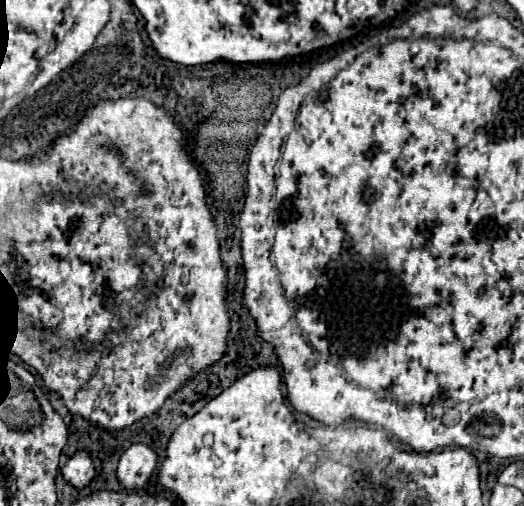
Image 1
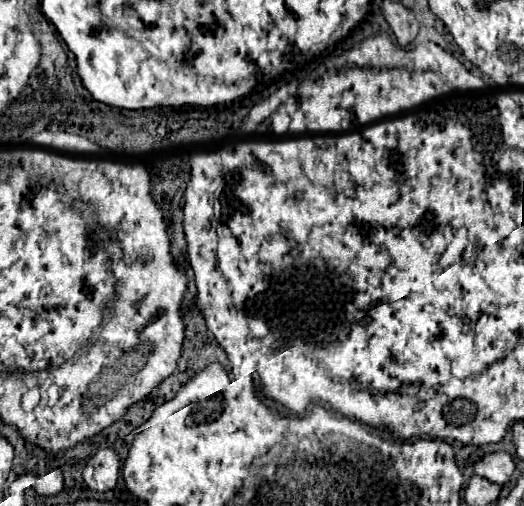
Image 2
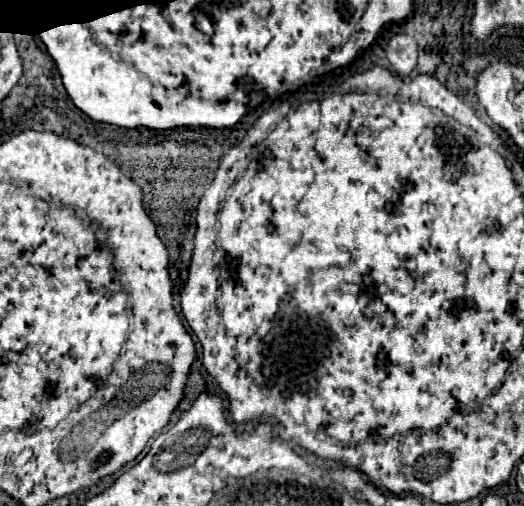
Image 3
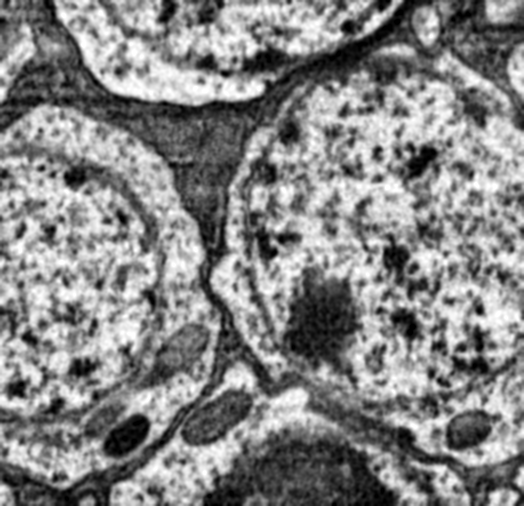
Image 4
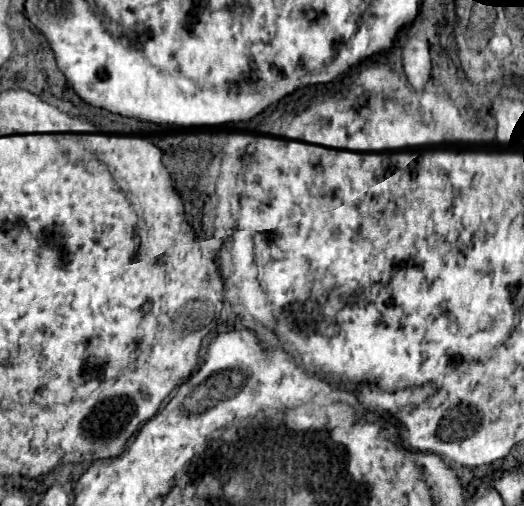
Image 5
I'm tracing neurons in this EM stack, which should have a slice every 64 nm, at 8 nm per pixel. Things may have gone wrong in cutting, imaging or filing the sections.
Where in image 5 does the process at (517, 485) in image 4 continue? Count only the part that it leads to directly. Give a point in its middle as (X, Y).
(514, 489)

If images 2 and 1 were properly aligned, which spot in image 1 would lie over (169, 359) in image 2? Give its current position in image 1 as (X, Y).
(223, 351)

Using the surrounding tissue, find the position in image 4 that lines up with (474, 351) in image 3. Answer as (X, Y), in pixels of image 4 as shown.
(502, 315)

